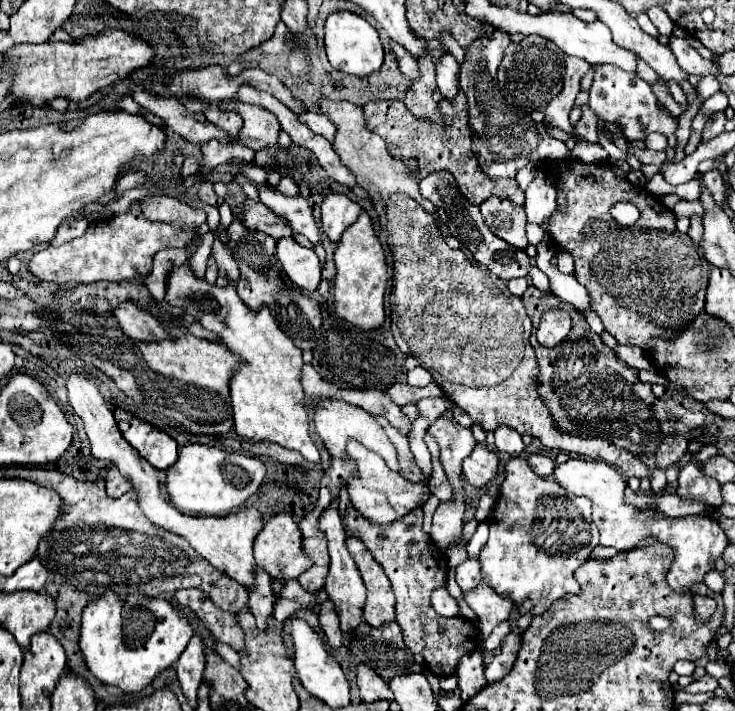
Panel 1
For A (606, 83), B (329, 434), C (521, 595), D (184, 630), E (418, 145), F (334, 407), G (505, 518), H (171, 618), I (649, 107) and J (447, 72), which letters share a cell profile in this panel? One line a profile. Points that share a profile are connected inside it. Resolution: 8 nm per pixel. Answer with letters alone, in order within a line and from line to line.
A I
B F
C G
D H
E
J

